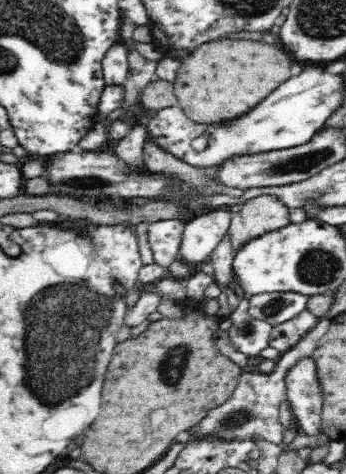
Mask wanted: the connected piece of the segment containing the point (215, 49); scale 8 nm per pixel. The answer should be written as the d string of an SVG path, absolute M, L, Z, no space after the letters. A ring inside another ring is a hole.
M221 39L198 45L180 62L173 82L178 105L189 119L203 123L233 119L249 111L292 77L293 65L289 55L277 45L249 39ZM233 41L239 45L237 51L233 51ZM189 87L195 87L195 91L187 91Z

